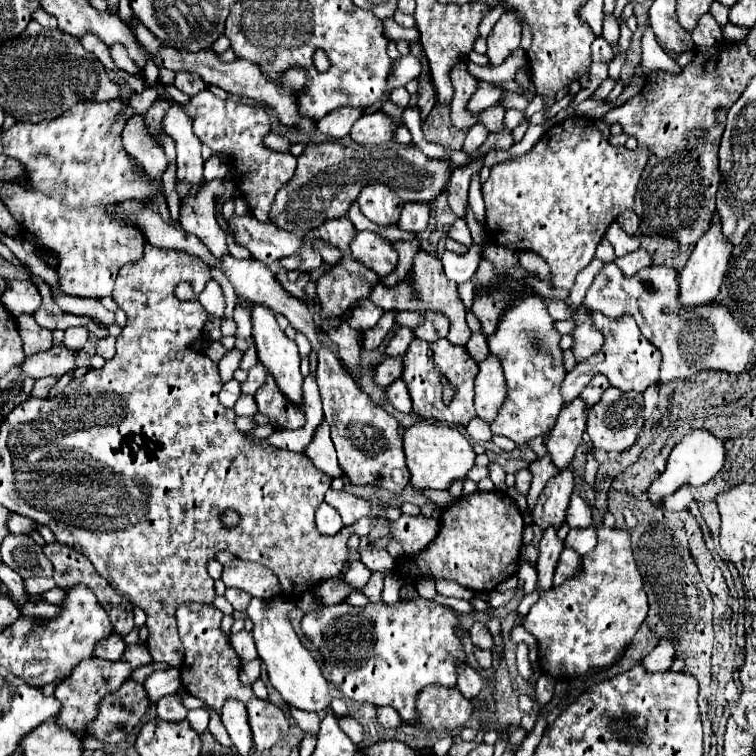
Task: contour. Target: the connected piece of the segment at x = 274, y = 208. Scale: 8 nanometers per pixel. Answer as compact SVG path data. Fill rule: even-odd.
M305 143L303 153L297 157L297 171L289 183L285 183L279 189L279 195L275 197L275 203L271 205L271 223L275 223L279 229L291 231L295 235L307 235L309 231L317 229L321 223L327 219L339 219L345 217L351 203L359 197L359 191L371 183L383 183L397 191L397 195L403 201L431 201L437 197L449 183L451 175L451 165L447 165L441 159L429 159L423 155L417 147L413 145L403 145L403 147L345 147L341 143Z

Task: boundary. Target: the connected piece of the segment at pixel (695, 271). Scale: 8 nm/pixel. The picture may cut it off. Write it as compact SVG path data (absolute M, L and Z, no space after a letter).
M715 219L711 223L709 231L697 241L687 265L679 273L679 303L681 303L683 309L703 307L703 305L709 305L709 303L715 301L715 297L717 297L717 293L721 289L723 277L725 277L727 265L729 265L731 251L733 251L733 245L723 237L721 223Z

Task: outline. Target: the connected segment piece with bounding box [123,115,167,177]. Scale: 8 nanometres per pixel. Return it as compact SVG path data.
M133 117L123 129L123 147L133 155L151 177L161 177L167 169L167 157L163 149L151 139L151 133L143 117Z

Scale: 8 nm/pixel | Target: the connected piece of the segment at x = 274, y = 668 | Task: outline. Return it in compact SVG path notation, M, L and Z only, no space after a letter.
M253 599L247 607L247 615L255 623L253 637L255 637L257 653L263 659L263 663L267 665L271 685L281 693L281 697L287 705L303 709L303 711L319 713L319 711L327 709L331 703L329 683L323 677L317 661L303 647L303 643L299 641L297 633L293 631L291 623L289 623L287 615L293 607L295 607L295 603L287 601L287 599L273 599L269 603L269 607L265 607L263 599Z

